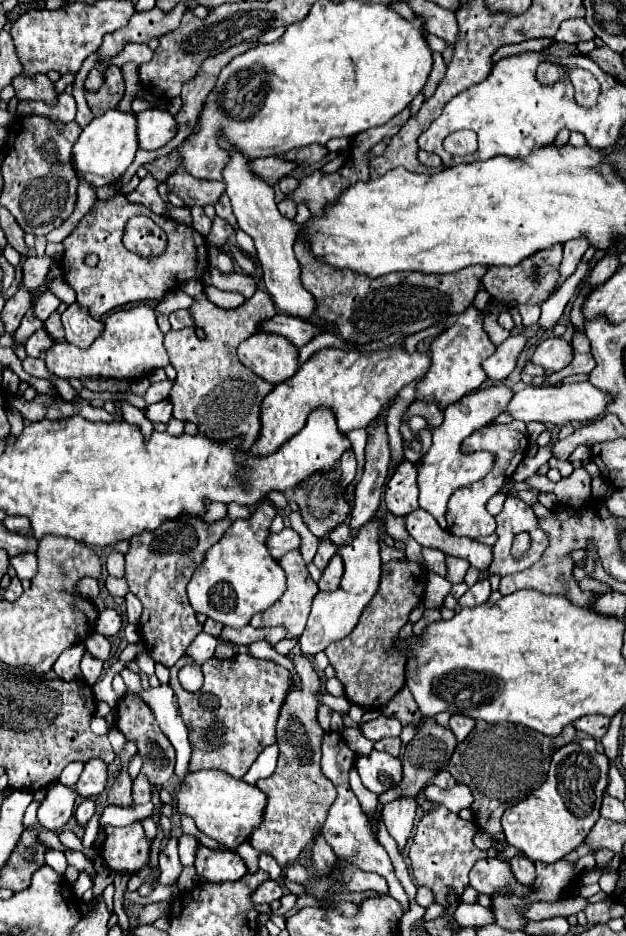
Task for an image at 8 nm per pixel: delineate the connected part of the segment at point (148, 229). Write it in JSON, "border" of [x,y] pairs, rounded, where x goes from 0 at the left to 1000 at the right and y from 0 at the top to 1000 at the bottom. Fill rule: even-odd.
{"border":[[[214,231],[204,235],[198,246],[198,263],[208,269],[243,278],[265,267],[265,261],[262,248],[236,231]]]}

